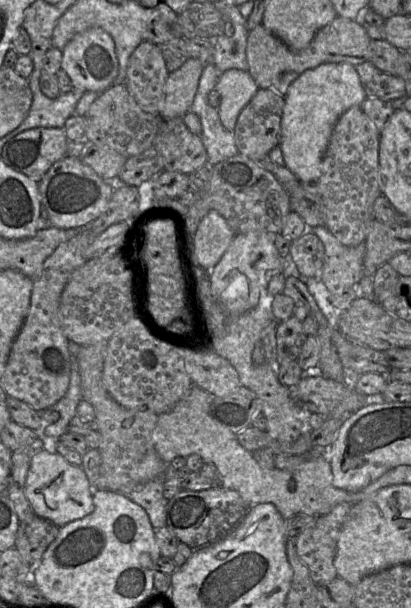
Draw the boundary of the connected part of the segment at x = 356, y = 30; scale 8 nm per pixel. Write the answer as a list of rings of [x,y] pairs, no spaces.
[[[337,16],[317,32],[311,43],[301,51],[291,50],[262,24],[249,31],[246,47],[248,72],[261,89],[273,89],[285,96],[290,85],[306,70],[324,63],[349,63],[357,66],[368,61],[371,43],[366,28],[356,20]]]

